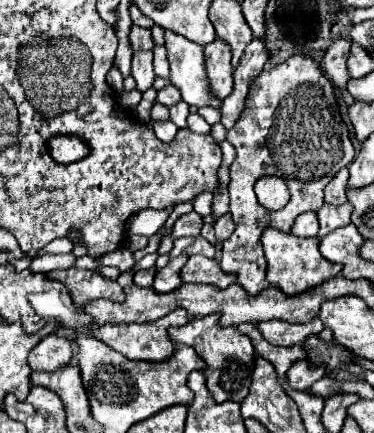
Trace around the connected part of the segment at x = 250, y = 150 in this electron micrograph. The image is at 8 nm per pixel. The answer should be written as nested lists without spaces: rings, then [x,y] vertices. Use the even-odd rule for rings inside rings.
[[[296,54],[290,56],[286,62],[264,70],[252,84],[248,100],[246,100],[246,110],[242,112],[240,120],[232,130],[228,130],[226,140],[236,148],[236,160],[230,166],[230,214],[234,218],[236,230],[234,234],[222,244],[221,269],[227,273],[238,276],[238,284],[248,292],[248,294],[258,294],[264,288],[270,288],[266,280],[266,258],[262,252],[260,244],[260,234],[264,228],[273,227],[288,232],[292,226],[292,220],[306,212],[306,210],[320,210],[324,204],[324,188],[326,184],[338,174],[340,168],[348,166],[354,160],[354,146],[350,142],[350,132],[348,126],[344,124],[340,110],[338,110],[338,100],[334,94],[334,84],[330,78],[320,70],[318,62],[312,56]],[[262,176],[288,176],[288,188],[290,188],[290,202],[286,208],[280,212],[266,210],[260,206],[254,194],[254,182]]]

